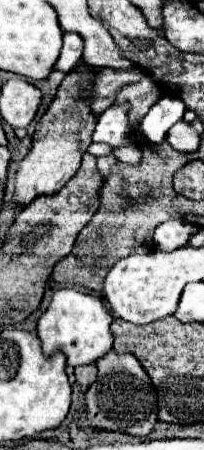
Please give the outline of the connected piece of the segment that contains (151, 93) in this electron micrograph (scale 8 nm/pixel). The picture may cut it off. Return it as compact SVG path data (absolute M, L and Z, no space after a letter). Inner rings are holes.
M145 75L141 81L121 89L117 93L117 101L115 103L121 103L121 101L129 101L131 103L133 109L129 113L129 121L131 121L131 127L137 127L141 123L141 119L145 117L145 113L153 107L153 103L159 101L159 97L161 97L159 87L155 85L155 81L151 77Z

